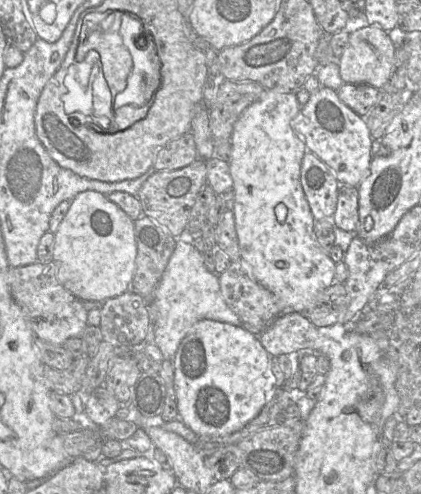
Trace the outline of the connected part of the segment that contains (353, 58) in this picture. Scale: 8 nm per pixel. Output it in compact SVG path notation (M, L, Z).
M375 24L354 29L350 32L349 42L339 58L340 76L344 83L365 84L381 89L390 78L395 60L395 47L385 30Z

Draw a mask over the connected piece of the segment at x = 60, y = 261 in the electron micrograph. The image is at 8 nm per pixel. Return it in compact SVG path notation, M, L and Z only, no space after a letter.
M96 191L79 193L72 201L57 232L54 234L53 264L58 281L83 301L104 302L130 290L135 272L136 242L134 222L107 196Z

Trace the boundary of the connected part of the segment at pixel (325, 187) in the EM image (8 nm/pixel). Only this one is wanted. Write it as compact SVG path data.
M307 150L301 163L300 176L314 219L334 217L340 183L332 169Z

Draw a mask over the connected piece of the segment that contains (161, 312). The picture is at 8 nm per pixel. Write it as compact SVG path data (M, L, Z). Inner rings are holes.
M177 239L175 250L171 255L161 281L155 292L153 301L148 305L151 311L151 324L155 343L162 352L163 358L173 360L177 349L195 323L209 319L232 325L241 325L240 319L225 303L219 283L219 276L210 272L203 259L203 254L190 243Z

